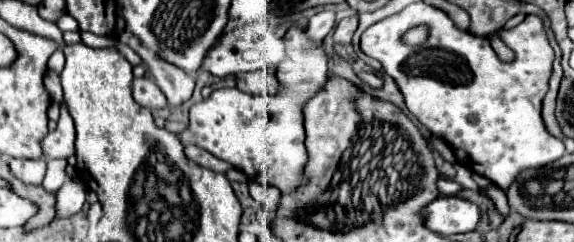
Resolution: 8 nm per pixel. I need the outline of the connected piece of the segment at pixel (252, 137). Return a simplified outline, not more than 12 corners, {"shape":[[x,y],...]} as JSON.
{"shape":[[286,35],[276,95],[216,89],[178,137],[292,191],[326,55]]}

